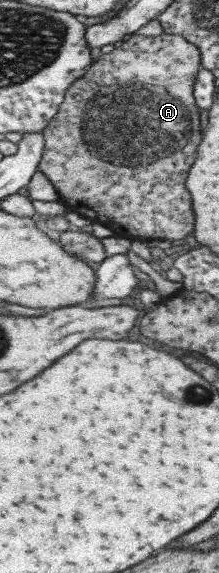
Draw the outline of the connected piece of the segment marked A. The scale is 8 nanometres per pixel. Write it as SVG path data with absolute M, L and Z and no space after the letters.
M163 31L157 37L143 37L133 34L126 42L123 41L120 47L115 48L111 53L102 54L93 64L92 68L79 80L69 87L60 112L54 119L44 136L46 146L44 158L41 161L39 170L44 172L49 181L55 186L60 194L61 200L70 210L76 211L79 215L89 220L100 222L109 227L115 234L123 237L130 237L138 240L149 240L154 238L181 240L195 232L195 214L193 214L192 192L188 188L189 168L193 166L197 158L197 148L201 144L201 109L198 107L196 96L196 80L198 72L202 69L203 53L200 48L178 34L167 34Z

